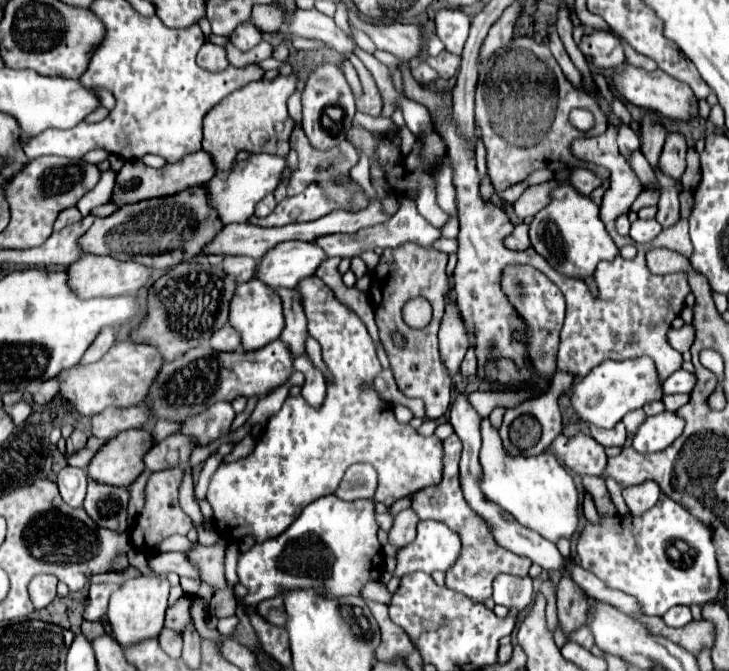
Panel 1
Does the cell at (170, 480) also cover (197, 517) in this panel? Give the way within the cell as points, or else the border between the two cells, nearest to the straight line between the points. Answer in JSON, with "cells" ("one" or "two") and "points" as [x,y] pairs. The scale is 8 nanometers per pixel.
{"cells":"two","points":[[185,472],[179,490],[179,502],[180,507],[192,518],[193,526]]}

